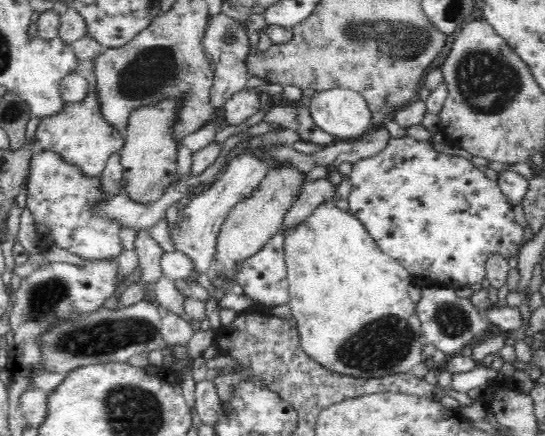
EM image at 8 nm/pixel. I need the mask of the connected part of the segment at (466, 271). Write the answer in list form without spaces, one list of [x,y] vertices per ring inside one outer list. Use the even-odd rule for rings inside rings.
[[[410,135],[390,137],[384,150],[352,163],[346,179],[352,183],[348,205],[377,242],[378,247],[404,266],[414,283],[444,284],[458,288],[480,283],[485,274],[486,254],[502,252],[505,258],[517,253],[525,242],[524,228],[516,222],[513,204],[501,192],[496,180],[484,175],[471,160],[440,152],[432,138],[416,139]]]

